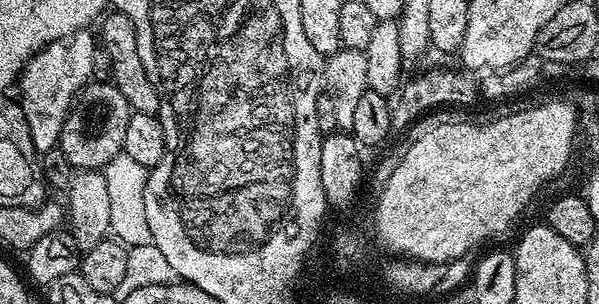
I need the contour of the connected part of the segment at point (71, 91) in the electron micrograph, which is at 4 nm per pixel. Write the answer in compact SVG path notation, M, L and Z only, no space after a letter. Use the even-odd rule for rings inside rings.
M91 30L75 31L73 35L67 35L66 38L43 47L21 71L18 80L18 106L24 110L30 137L37 152L49 151L59 144L69 111L72 110L80 92L93 78L91 75L92 66L96 63L96 51L98 55L98 43Z

